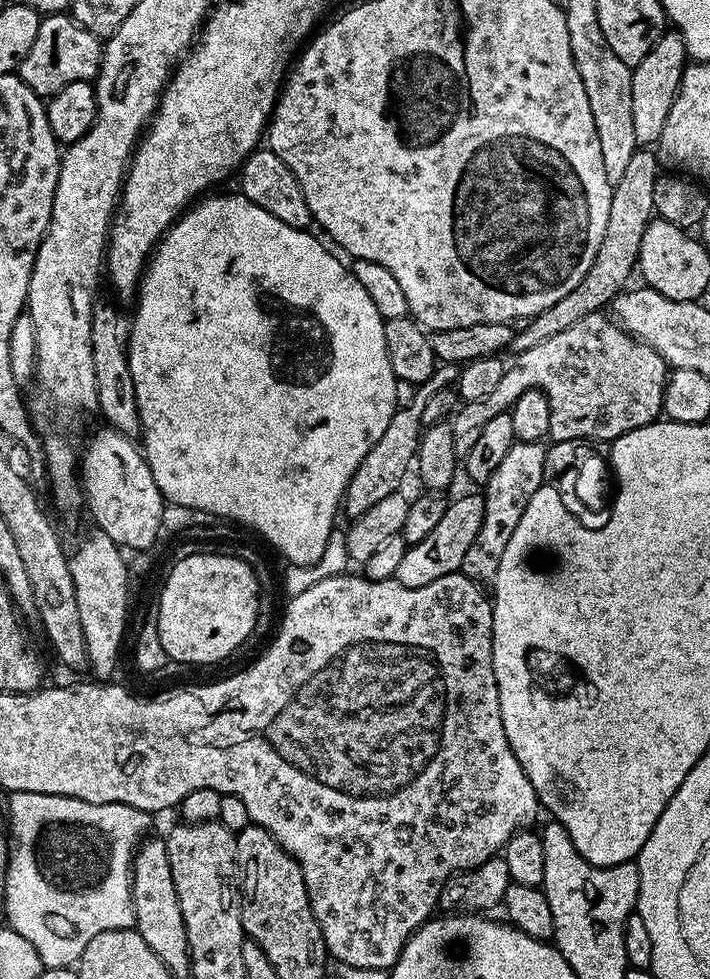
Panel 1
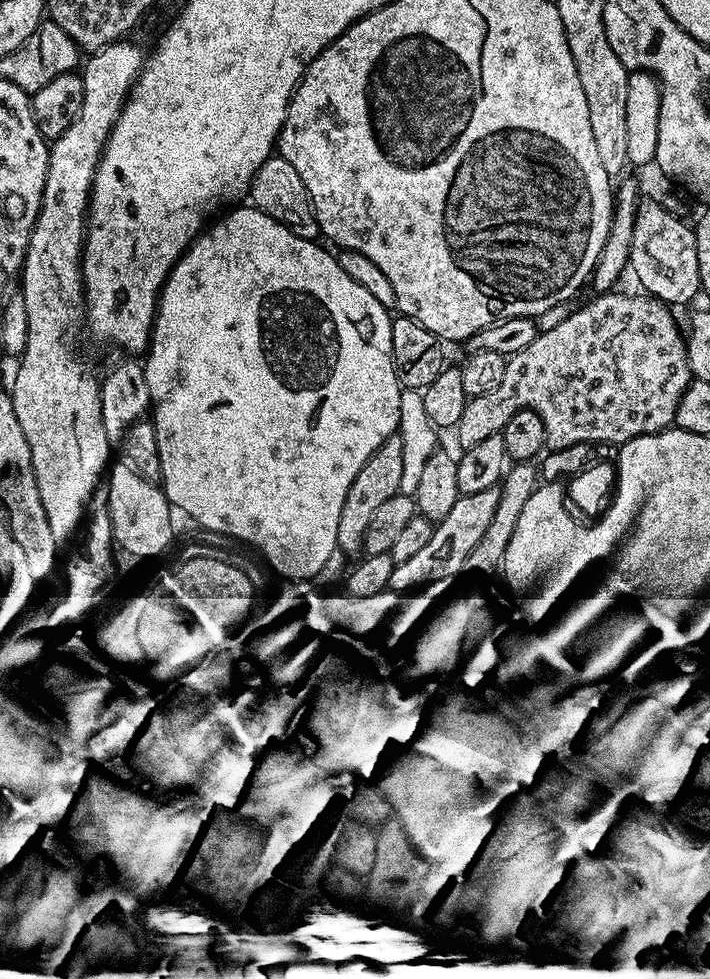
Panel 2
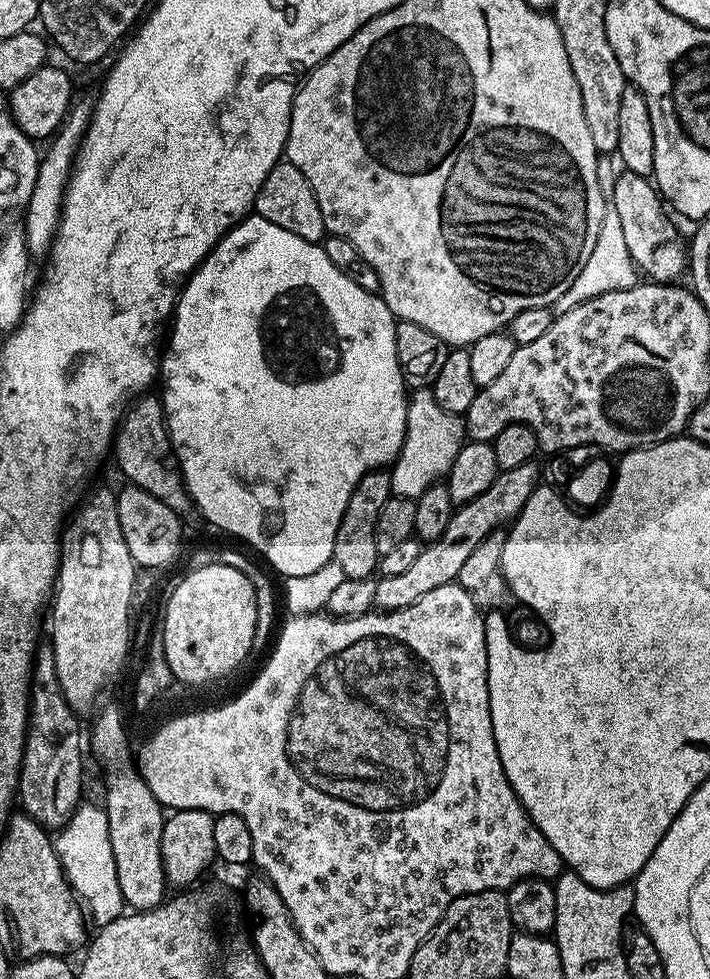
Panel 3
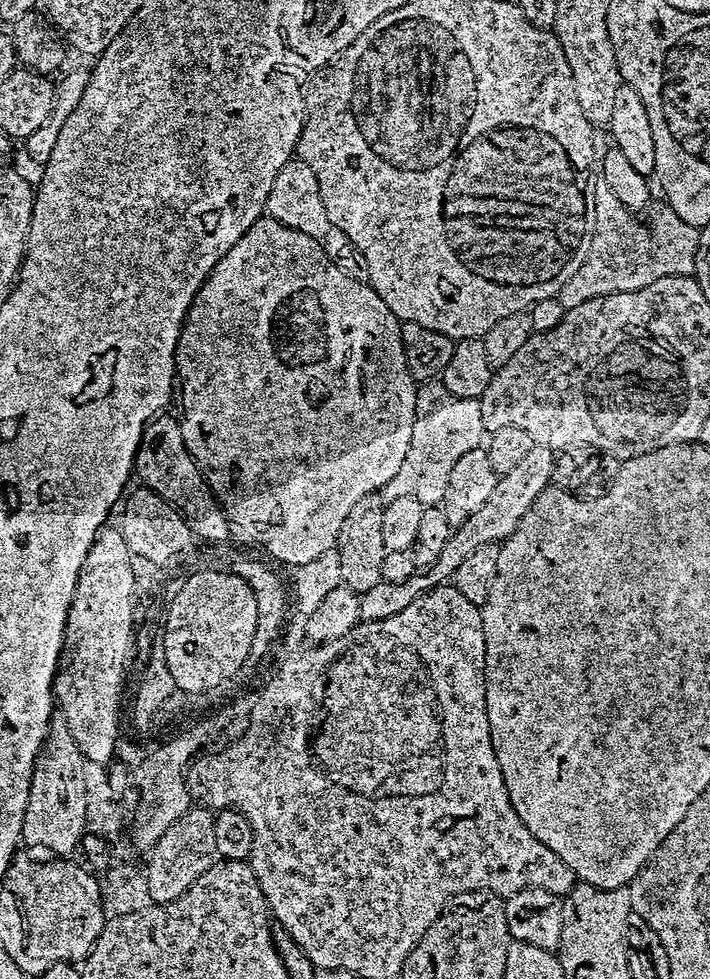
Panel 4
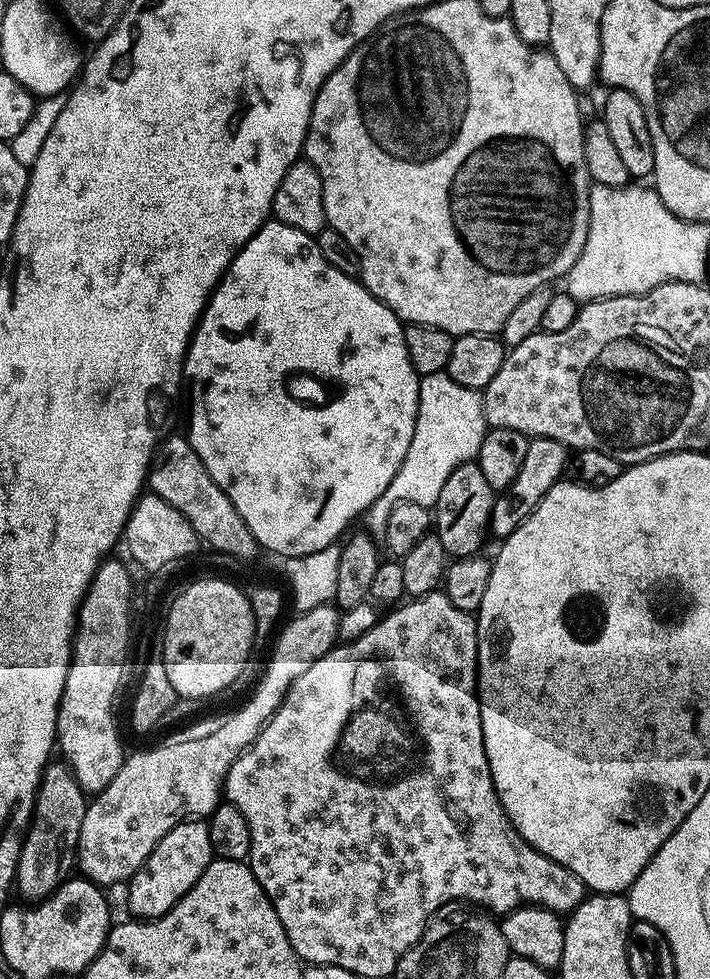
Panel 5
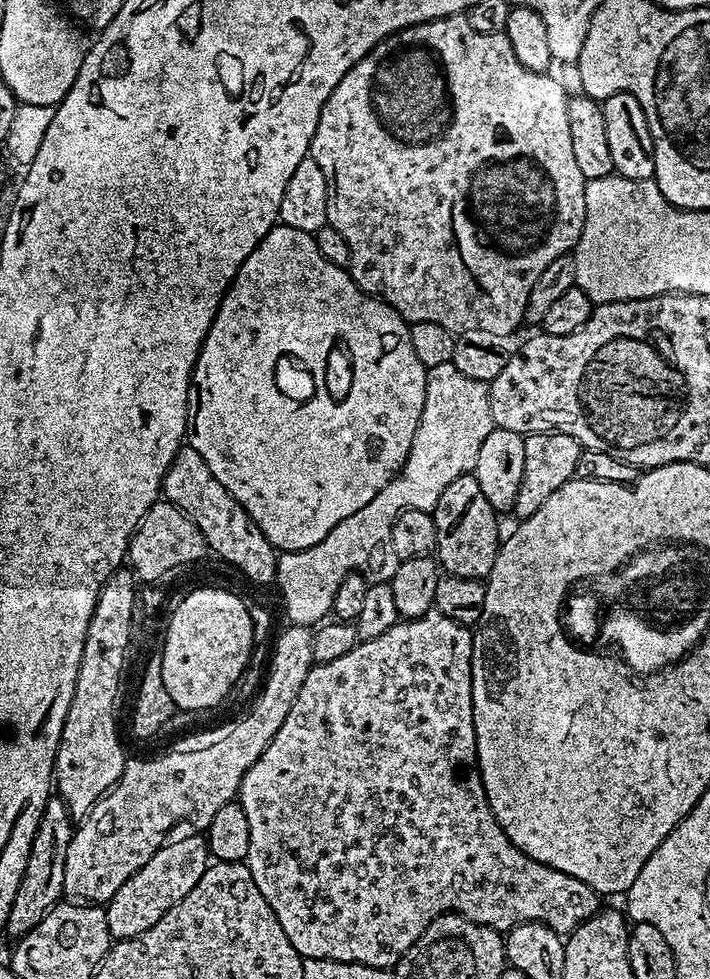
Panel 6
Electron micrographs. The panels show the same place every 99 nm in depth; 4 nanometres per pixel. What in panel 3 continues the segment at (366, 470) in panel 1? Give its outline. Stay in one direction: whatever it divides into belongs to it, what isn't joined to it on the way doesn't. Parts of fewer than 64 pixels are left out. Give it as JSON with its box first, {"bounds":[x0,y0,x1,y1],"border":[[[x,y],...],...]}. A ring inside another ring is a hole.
{"bounds":[333,470,393,579],"border":[[[384,470],[368,472],[352,491],[350,502],[343,512],[342,522],[339,523],[335,535],[333,561],[342,567],[345,579],[364,579],[371,577],[379,565],[379,552],[376,542],[376,524],[382,506],[393,495],[391,475]]]}

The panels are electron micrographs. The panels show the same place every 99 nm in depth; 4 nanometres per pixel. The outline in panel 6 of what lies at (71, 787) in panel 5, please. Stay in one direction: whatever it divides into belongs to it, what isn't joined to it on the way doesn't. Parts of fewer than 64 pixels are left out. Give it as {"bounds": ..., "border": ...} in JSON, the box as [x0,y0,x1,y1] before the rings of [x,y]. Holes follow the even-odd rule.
{"bounds":[7,798,74,938],"border":[[[49,798],[30,846],[26,870],[18,882],[18,890],[10,906],[7,935],[12,935],[12,938],[24,936],[34,930],[34,926],[38,926],[38,922],[42,922],[42,918],[46,918],[46,914],[50,914],[56,904],[61,903],[66,882],[66,850],[72,841],[73,831],[74,821],[63,800]]]}

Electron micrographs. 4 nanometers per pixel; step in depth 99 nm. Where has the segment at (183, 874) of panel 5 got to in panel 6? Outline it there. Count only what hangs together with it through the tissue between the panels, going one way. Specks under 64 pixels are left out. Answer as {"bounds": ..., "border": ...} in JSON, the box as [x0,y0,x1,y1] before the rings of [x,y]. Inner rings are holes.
{"bounds":[106,835,210,941],"border":[[[203,835],[184,836],[181,840],[169,839],[130,879],[114,894],[106,905],[108,929],[113,941],[129,940],[154,926],[170,906],[182,902],[194,886],[198,886],[198,878],[208,869],[210,853],[208,841]]]}

